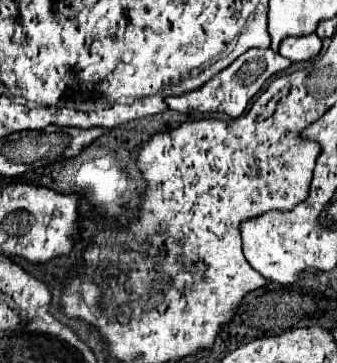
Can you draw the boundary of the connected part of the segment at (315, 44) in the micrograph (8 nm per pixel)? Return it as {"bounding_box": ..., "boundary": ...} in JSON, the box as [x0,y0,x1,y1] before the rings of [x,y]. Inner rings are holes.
{"bounding_box":[279,34,321,62],"boundary":[[[309,34],[309,36],[285,38],[285,42],[281,42],[279,54],[289,58],[291,62],[303,62],[315,58],[319,50],[321,50],[321,40],[317,38],[317,34]]]}

